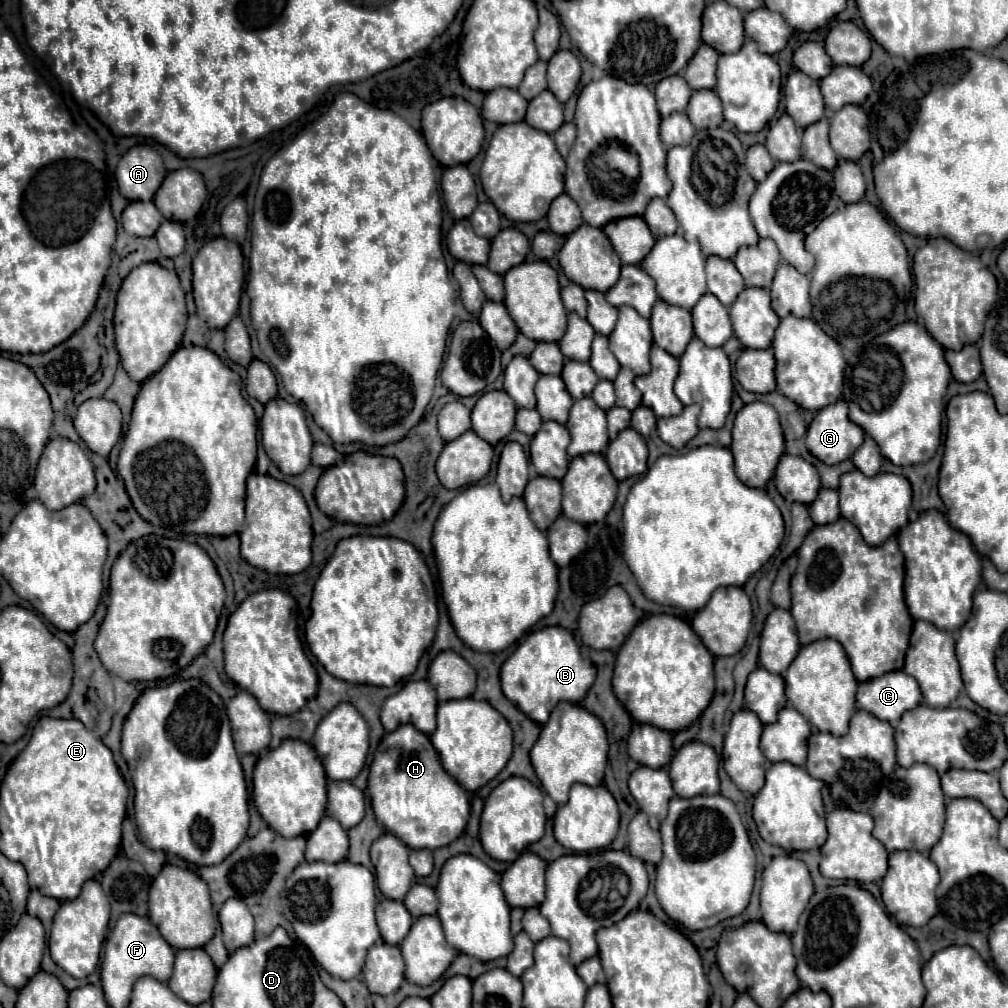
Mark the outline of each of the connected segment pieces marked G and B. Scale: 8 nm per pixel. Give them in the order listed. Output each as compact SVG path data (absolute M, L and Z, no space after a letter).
M837 400L815 414L805 444L815 458L831 466L853 456L857 446L861 446L863 436L865 432L861 426L851 422L845 402Z
M561 626L529 634L501 666L503 694L533 722L545 724L559 700L581 702L595 680L595 666L581 658L573 634Z

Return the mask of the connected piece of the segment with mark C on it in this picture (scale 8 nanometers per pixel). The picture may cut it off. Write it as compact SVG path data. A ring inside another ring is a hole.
M903 670L859 682L857 686L857 706L891 724L897 724L901 714L917 704L921 704L921 690Z

